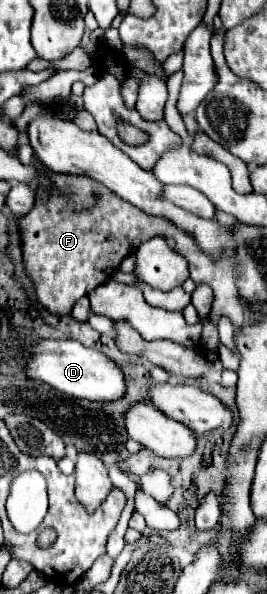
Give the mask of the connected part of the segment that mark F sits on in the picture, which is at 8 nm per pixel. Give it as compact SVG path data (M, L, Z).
M53 174L53 182L57 182L57 186L69 186L73 194L69 194L69 198L65 198L65 194L45 194L45 198L35 200L33 210L17 222L23 240L27 274L37 286L39 302L49 312L71 314L75 302L101 286L101 282L105 282L111 272L119 268L121 260L133 254L141 242L161 236L167 240L169 248L187 258L191 280L205 282L213 288L215 300L211 308L211 322L217 324L219 316L229 316L237 328L243 326L245 308L235 286L237 276L233 264L227 260L213 262L195 246L193 238L175 224L137 210L133 204L117 198L109 188L101 186L101 182L93 182L93 178Z

